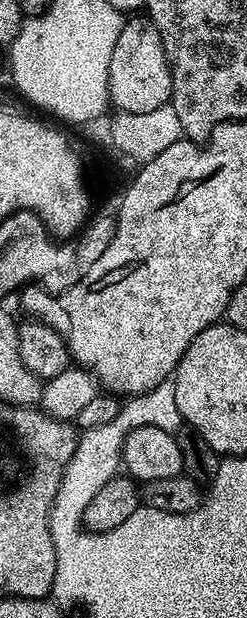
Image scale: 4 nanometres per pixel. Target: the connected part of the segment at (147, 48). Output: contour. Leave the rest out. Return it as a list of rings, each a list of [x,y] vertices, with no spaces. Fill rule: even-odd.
[[[130,18],[123,23],[120,30],[120,38],[116,38],[116,46],[112,46],[112,62],[110,63],[110,104],[119,112],[131,112],[132,114],[148,114],[148,110],[160,110],[160,106],[171,103],[170,95],[172,94],[172,78],[170,77],[170,67],[166,61],[164,54],[164,46],[160,38],[160,30],[156,30],[156,26],[148,18],[142,20],[134,20],[138,18]]]

